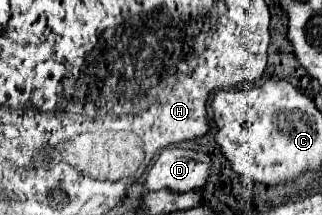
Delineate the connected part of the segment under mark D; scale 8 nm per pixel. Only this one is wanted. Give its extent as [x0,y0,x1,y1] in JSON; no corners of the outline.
[143,149,211,193]

